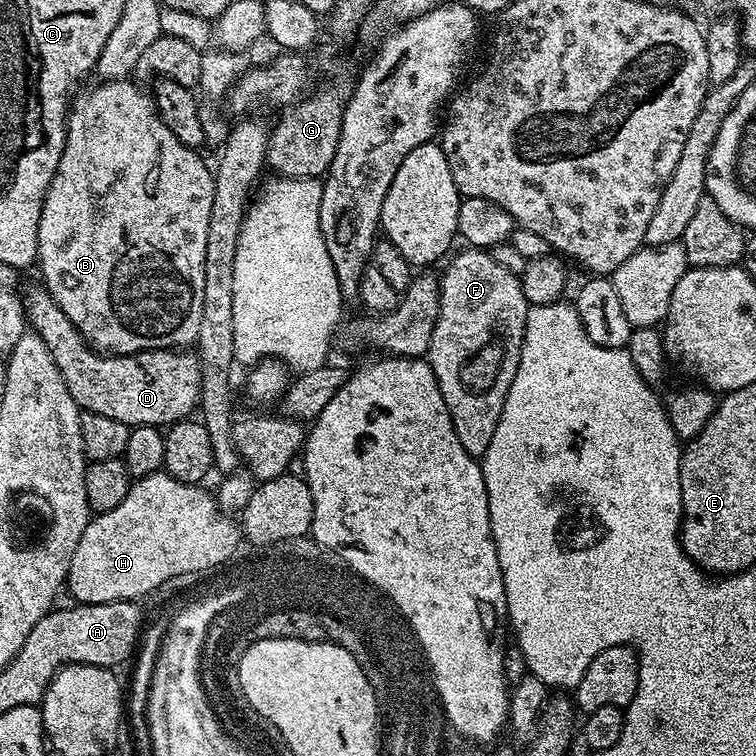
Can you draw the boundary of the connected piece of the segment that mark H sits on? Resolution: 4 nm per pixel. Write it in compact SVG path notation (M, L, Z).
M161 470L141 476L129 487L126 498L114 506L114 510L106 510L99 514L93 515L89 519L86 530L82 538L78 538L78 550L74 550L74 558L70 562L70 570L66 581L66 592L73 596L76 604L105 604L115 600L135 600L139 601L140 596L148 596L155 588L163 586L167 580L172 580L175 576L180 576L183 572L204 572L224 566L229 557L229 553L234 550L236 544L236 528L232 528L233 517L229 513L222 511L220 505L216 503L216 497L211 491L207 492L204 486L200 484L183 484L178 482L174 477L169 476L167 472Z

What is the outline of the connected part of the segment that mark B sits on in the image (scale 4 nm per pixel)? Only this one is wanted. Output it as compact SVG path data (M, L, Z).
M131 79L122 80L106 80L97 83L97 88L92 88L89 92L81 91L79 95L71 101L70 111L68 113L68 123L64 129L64 149L62 150L62 158L58 162L58 170L54 174L54 178L48 187L48 193L44 199L42 206L42 218L38 222L38 269L44 275L42 280L43 287L54 298L54 302L62 310L62 314L66 314L66 318L70 318L70 322L74 322L74 326L83 334L85 340L92 345L98 352L111 354L113 356L135 356L138 352L149 352L150 350L158 350L159 348L175 348L177 350L187 349L189 346L195 345L198 338L198 326L202 323L202 285L204 284L206 270L206 230L210 226L210 208L213 205L215 178L213 169L208 168L206 161L200 157L201 153L195 148L186 146L182 142L178 142L178 137L172 133L170 126L166 126L166 122L160 117L160 112L156 108L156 101L152 99L147 91L144 92L136 84L131 84Z

